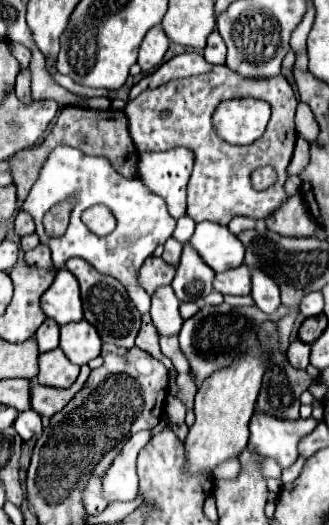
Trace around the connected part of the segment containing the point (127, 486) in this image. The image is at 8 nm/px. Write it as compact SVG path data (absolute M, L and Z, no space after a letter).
M151 430L137 432L133 438L127 440L121 454L109 466L103 476L103 496L109 502L129 502L137 496L137 474L135 474L135 460L141 448L151 440Z

